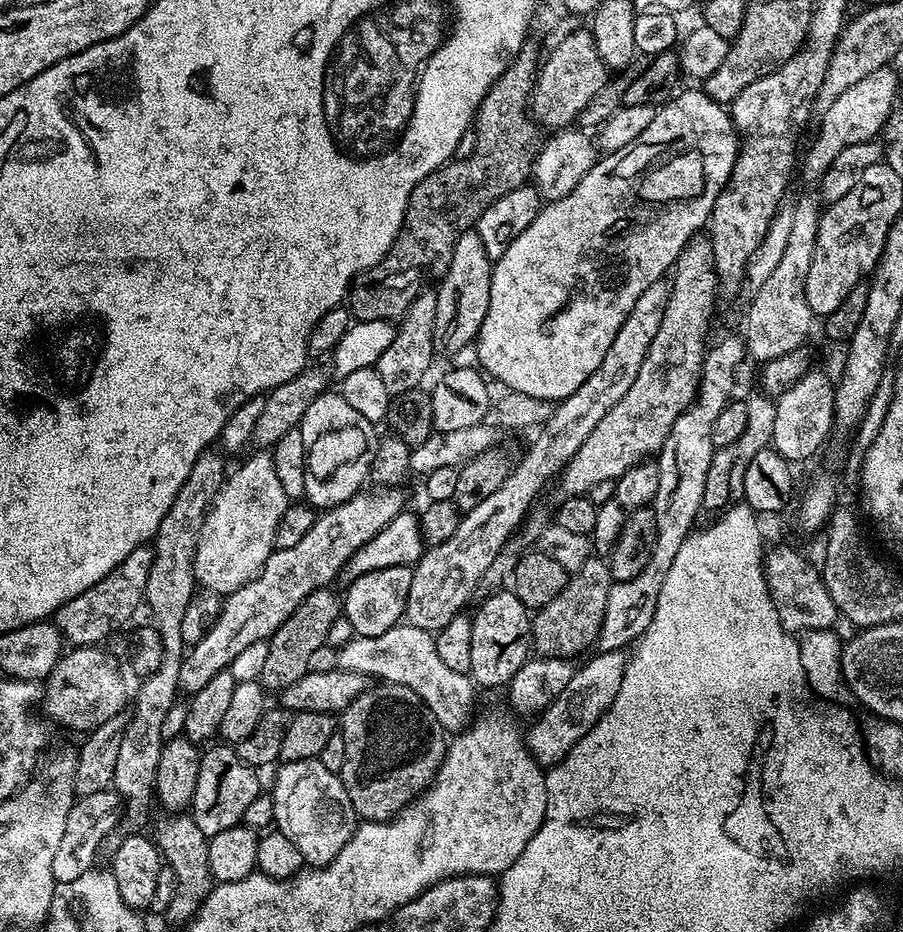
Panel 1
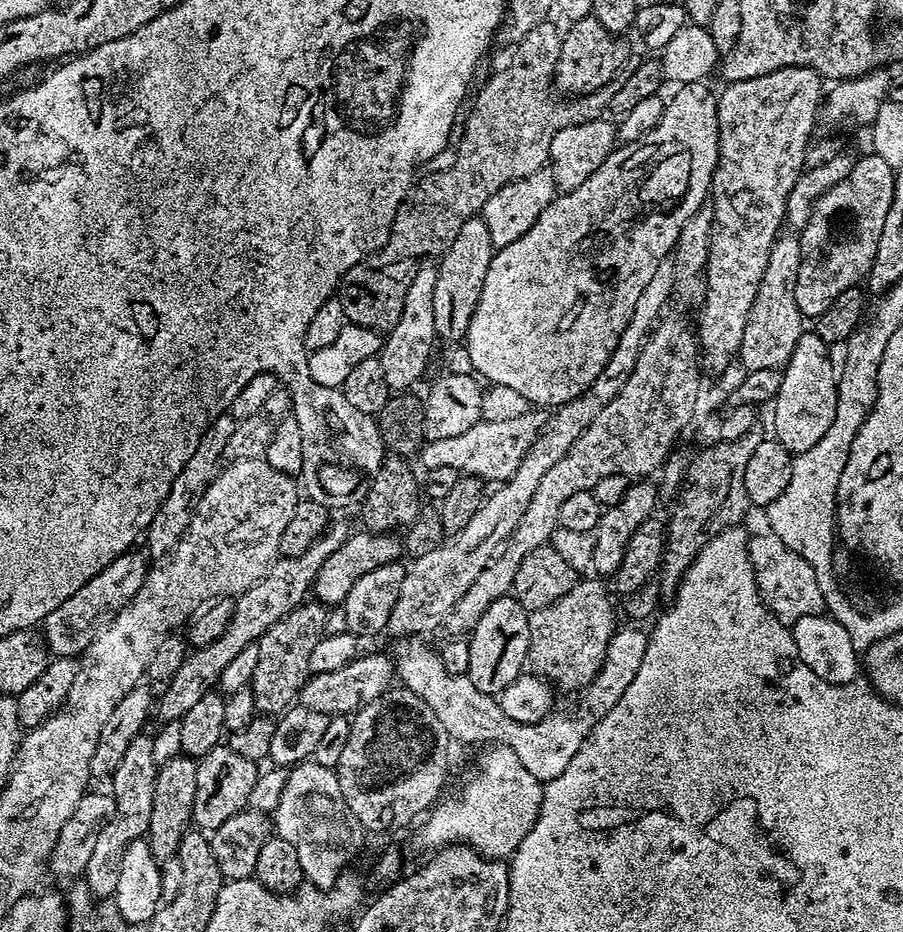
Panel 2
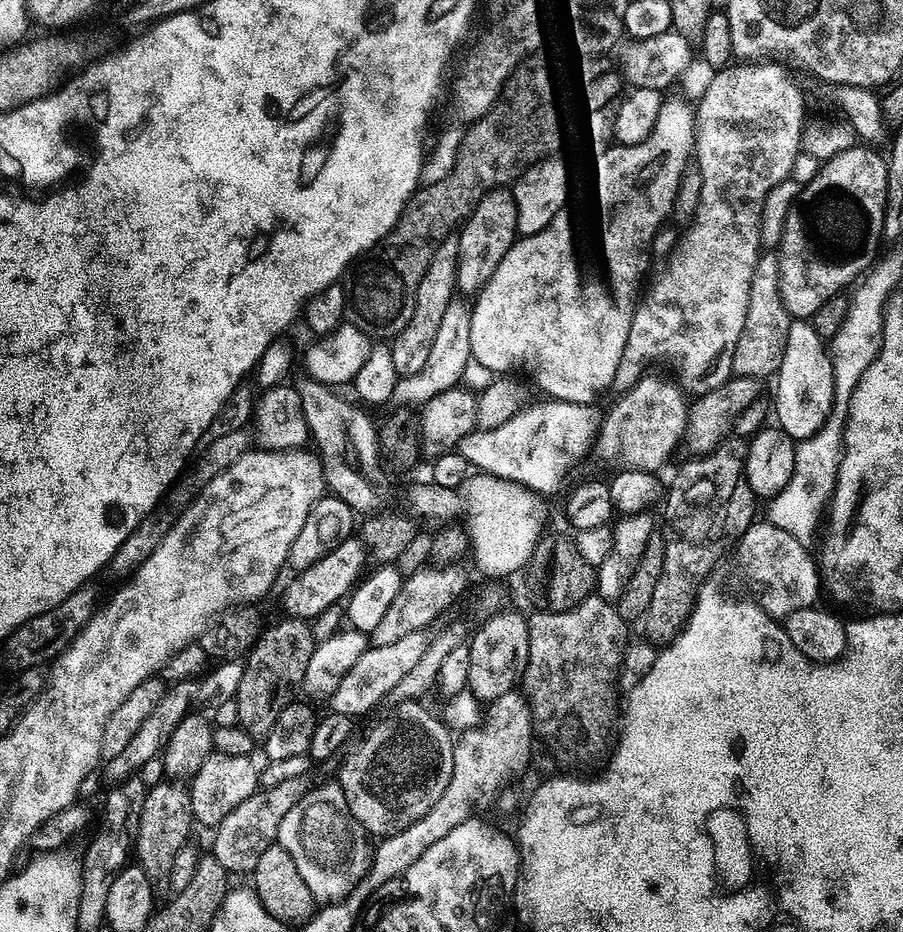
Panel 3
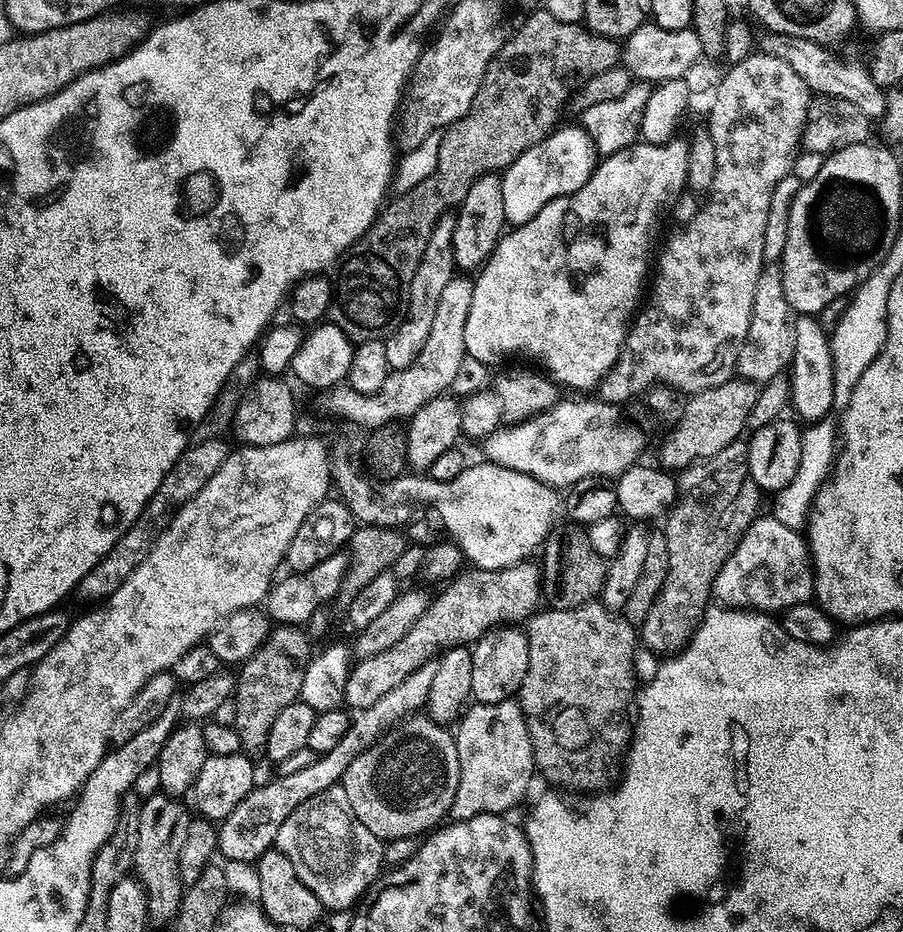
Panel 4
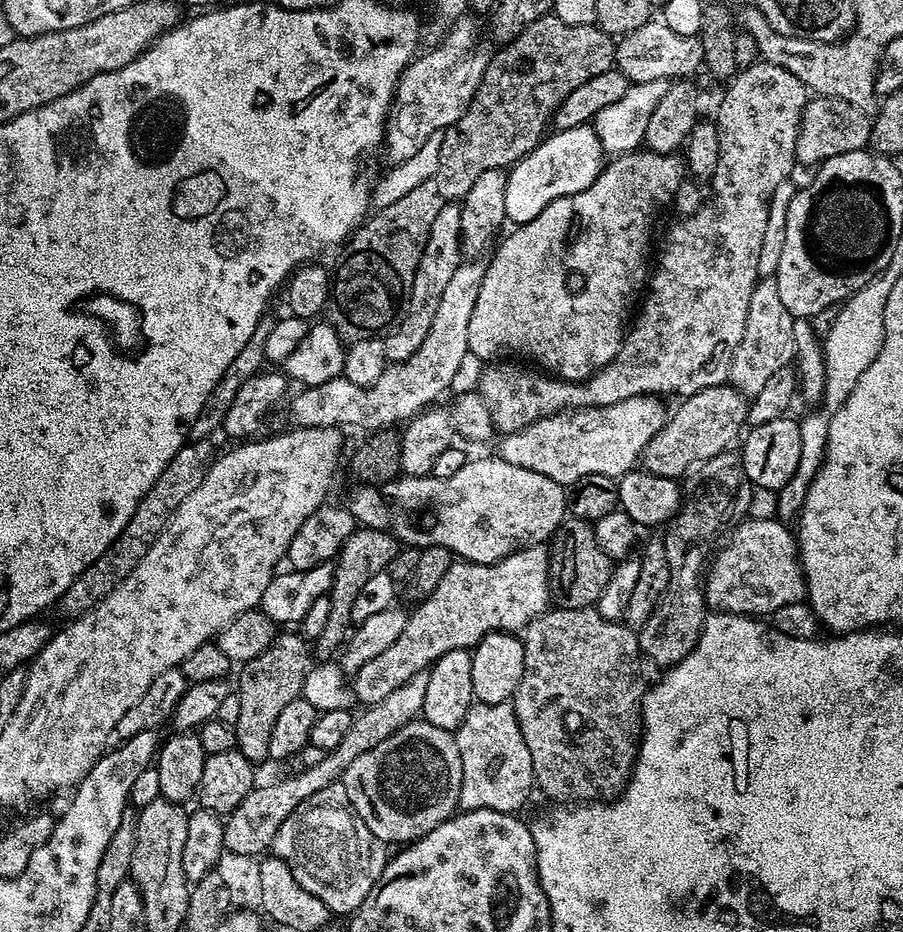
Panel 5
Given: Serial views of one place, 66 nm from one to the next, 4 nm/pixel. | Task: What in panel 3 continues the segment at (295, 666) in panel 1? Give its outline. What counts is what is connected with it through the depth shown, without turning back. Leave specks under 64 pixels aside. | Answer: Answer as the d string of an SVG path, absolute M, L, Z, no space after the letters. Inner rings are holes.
M283 618L273 628L261 631L247 653L242 682L236 691L238 724L257 738L267 736L270 726L274 726L278 714L293 703L292 696L304 683L306 666L318 641L312 633L312 625L304 618Z

